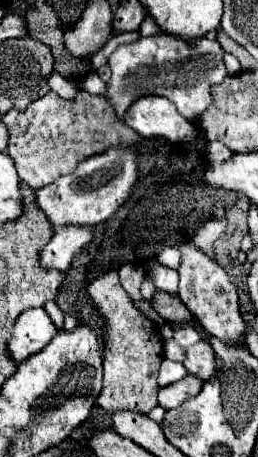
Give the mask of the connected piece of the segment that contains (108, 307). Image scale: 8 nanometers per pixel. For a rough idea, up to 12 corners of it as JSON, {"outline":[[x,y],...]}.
{"outline":[[106,272],[87,291],[106,318],[104,410],[150,412],[164,340]]}

